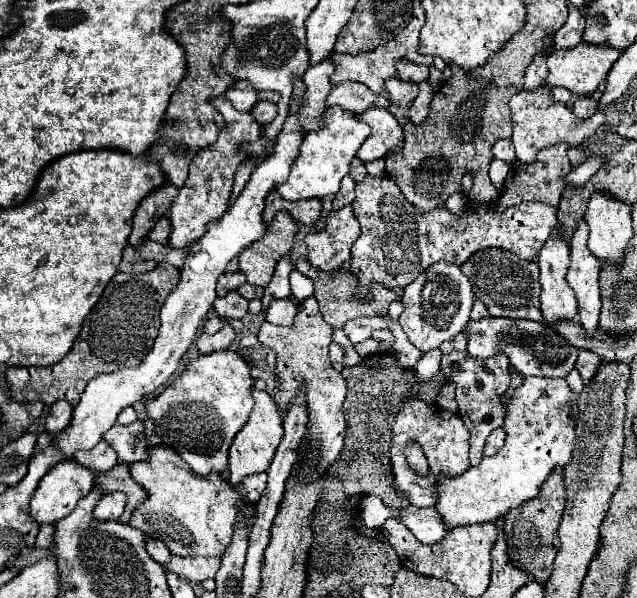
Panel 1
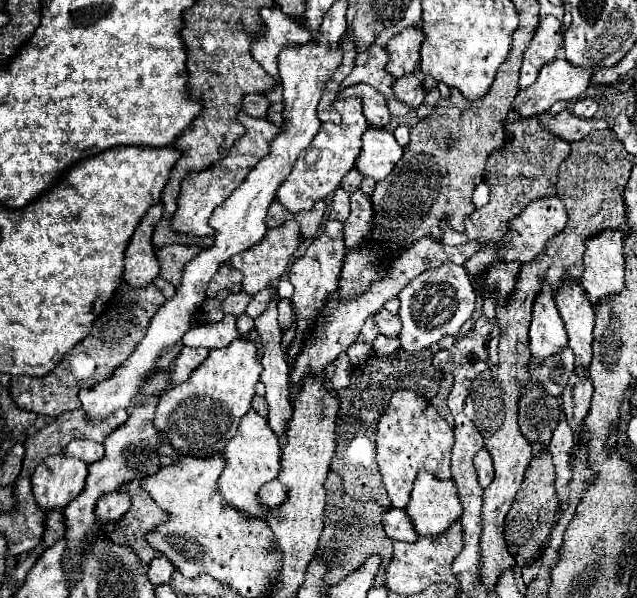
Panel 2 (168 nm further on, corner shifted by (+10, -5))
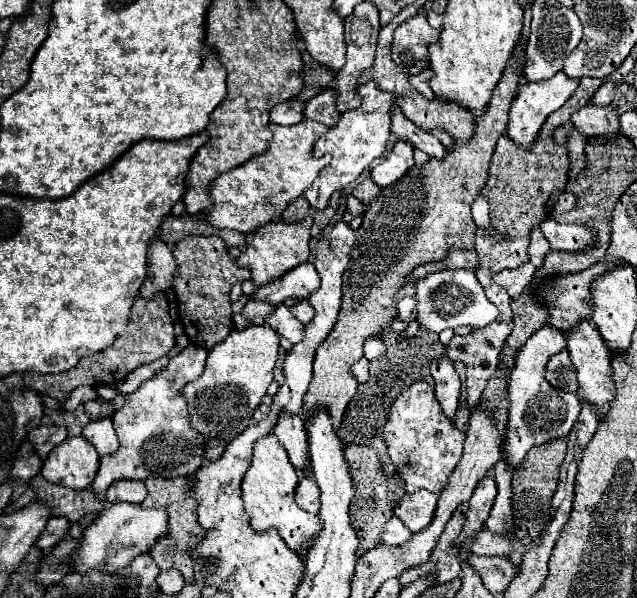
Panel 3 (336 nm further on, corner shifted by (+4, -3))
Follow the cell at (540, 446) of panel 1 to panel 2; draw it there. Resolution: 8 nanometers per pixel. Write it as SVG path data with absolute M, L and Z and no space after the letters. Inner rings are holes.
M421 472L415 480L405 514L419 536L437 536L459 520L461 504L453 480L437 480Z

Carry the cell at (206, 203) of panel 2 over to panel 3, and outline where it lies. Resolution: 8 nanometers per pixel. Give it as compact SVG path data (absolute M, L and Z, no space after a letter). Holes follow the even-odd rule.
M303 120L293 126L269 124L273 138L267 152L253 156L245 164L217 176L209 184L211 208L205 212L205 224L215 228L239 230L243 234L255 232L263 224L277 220L283 208L299 198L307 186L313 184L317 174L329 164L331 158L313 158L311 150L315 140L327 130L327 126L311 120Z

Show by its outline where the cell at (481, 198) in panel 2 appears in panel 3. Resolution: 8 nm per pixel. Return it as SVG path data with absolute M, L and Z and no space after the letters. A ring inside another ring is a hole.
M477 196L477 200L473 202L473 220L475 220L475 224L479 228L489 230L495 240L503 240L503 236L497 234L497 232L493 232L491 226L489 226L489 200L485 196Z

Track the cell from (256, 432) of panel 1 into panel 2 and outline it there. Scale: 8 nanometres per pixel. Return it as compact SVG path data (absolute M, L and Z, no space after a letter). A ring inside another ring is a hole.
M249 410L245 418L241 420L237 436L225 448L225 460L227 460L227 466L219 478L219 490L223 498L227 500L229 506L243 512L245 516L265 520L271 510L261 504L257 494L265 482L271 482L279 476L281 446L279 446L279 440L273 438L273 430L269 430L269 424L265 422L265 418L261 418L255 410Z

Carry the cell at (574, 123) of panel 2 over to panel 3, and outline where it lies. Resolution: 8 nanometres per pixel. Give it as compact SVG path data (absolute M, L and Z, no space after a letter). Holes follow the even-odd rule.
M587 104L583 110L577 110L571 116L571 122L583 136L599 136L619 132L619 116L611 106L593 106Z

